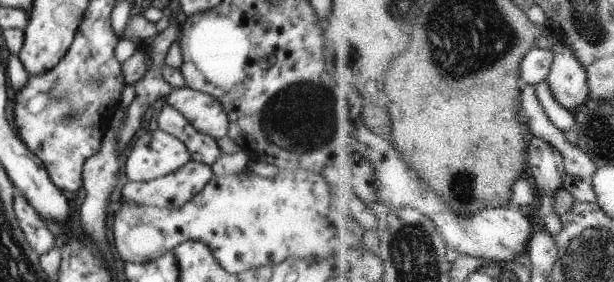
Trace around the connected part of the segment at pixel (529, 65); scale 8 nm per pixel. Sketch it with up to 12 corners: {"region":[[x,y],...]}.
{"region":[[532,47],[524,58],[524,85],[549,81],[553,50]]}

